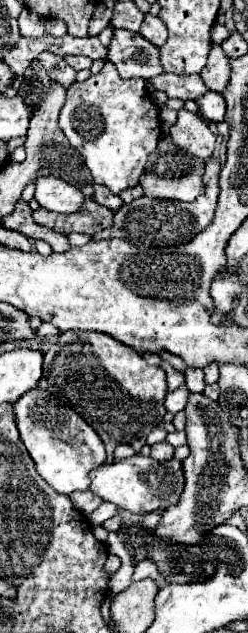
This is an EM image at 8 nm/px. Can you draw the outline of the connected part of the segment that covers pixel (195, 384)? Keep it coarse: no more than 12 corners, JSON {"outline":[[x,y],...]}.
{"outline":[[187,368],[185,384],[190,392],[200,393],[206,386],[200,368]]}

